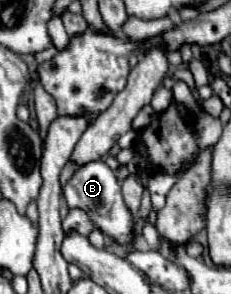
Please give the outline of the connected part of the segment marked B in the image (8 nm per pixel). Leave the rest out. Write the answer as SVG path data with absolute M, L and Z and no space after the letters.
M101 159L79 165L77 171L73 173L73 177L65 183L63 197L65 197L67 205L69 205L69 209L73 209L73 207L85 209L89 213L91 221L95 223L95 227L99 227L111 239L115 239L119 243L129 243L133 239L135 221L133 221L133 217L129 215L129 211L127 211L127 207L123 203L121 185L115 179L115 173Z

